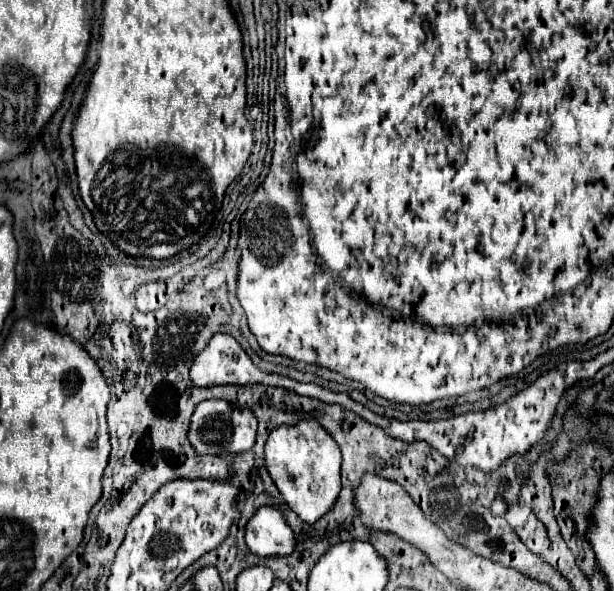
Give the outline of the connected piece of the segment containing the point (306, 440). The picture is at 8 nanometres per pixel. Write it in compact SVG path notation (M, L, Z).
M315 419L275 427L265 445L265 465L285 503L305 523L315 523L335 505L341 491L341 449Z

